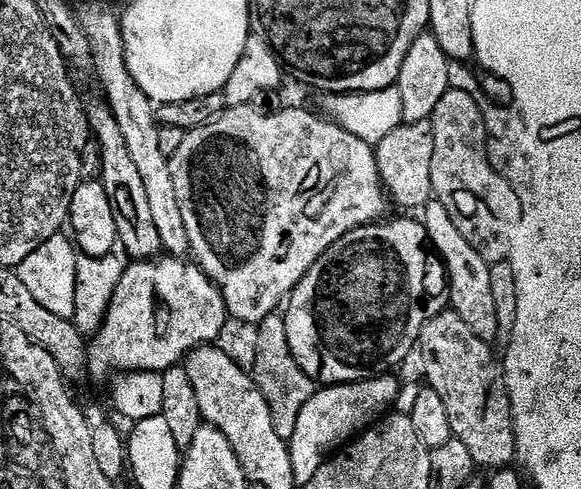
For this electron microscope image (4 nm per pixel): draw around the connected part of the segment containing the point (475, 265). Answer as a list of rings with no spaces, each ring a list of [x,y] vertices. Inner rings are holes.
[[[431,200],[426,203],[421,214],[429,245],[446,266],[449,305],[458,313],[460,320],[464,320],[464,324],[468,324],[468,328],[476,332],[476,336],[480,336],[486,343],[491,343],[493,338],[499,337],[500,334],[496,304],[492,304],[491,263],[484,261],[480,252],[476,252],[476,248],[472,248],[472,244],[468,244],[468,240],[460,236],[460,228],[456,228],[452,216],[448,216],[448,208],[444,208],[444,204]]]

